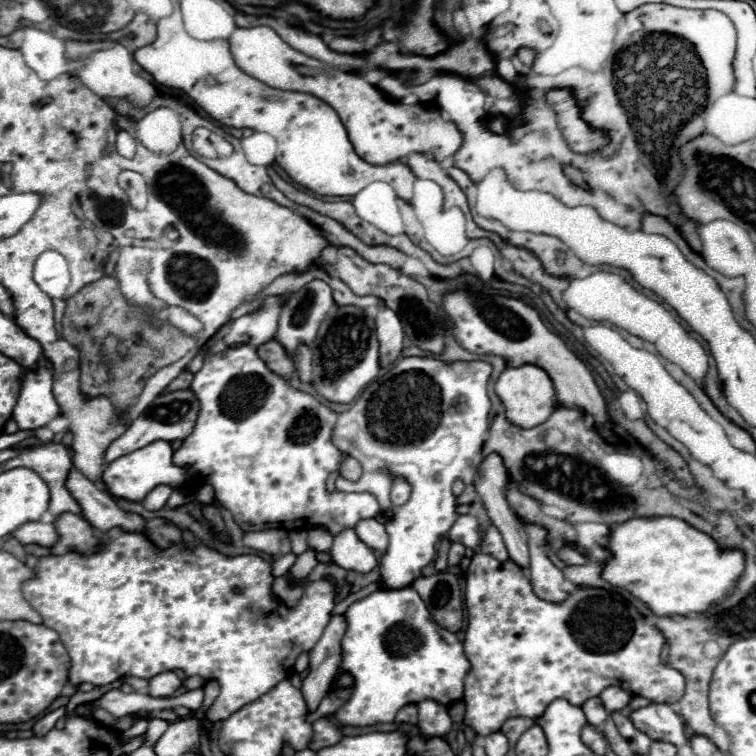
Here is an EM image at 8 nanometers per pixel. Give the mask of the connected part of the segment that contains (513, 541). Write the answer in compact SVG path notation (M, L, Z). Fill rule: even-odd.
M491 452L487 454L477 466L475 466L475 490L479 494L479 500L483 502L493 526L501 532L503 540L505 540L505 546L509 550L509 556L515 564L519 564L521 568L527 568L529 566L529 548L527 548L527 536L523 532L523 524L521 520L515 516L515 512L511 512L509 504L507 504L507 470L503 468L503 458L497 454L497 452Z

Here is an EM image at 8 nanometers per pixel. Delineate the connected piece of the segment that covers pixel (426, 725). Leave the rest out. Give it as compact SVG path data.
M421 700L419 708L419 728L425 736L445 736L451 730L449 708L435 700Z

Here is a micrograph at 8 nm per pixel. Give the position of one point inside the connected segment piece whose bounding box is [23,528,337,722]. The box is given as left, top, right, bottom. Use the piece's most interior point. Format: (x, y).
(129, 609)

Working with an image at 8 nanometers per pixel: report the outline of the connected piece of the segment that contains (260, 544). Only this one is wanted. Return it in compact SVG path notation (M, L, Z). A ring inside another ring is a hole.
M261 530L261 532L247 532L243 536L245 546L259 550L259 552L267 552L267 554L285 554L291 550L289 538L285 530Z

